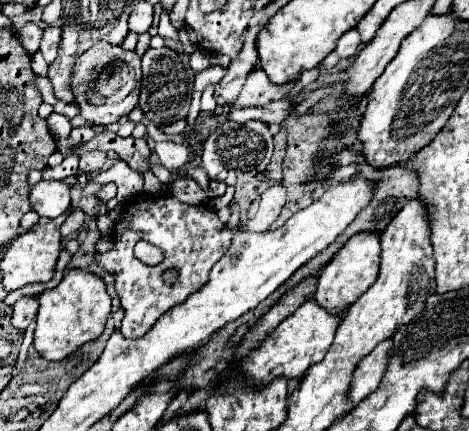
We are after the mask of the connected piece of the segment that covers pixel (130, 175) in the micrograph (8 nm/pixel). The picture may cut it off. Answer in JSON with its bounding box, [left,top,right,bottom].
[91,160,143,204]

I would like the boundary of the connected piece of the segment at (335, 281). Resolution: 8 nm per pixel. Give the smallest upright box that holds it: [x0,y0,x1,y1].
[315,232,379,318]

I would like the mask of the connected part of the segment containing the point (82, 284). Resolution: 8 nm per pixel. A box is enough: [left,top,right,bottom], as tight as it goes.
[35,270,111,360]

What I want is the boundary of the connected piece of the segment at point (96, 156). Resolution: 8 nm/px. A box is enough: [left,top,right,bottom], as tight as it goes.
[79,150,107,174]

